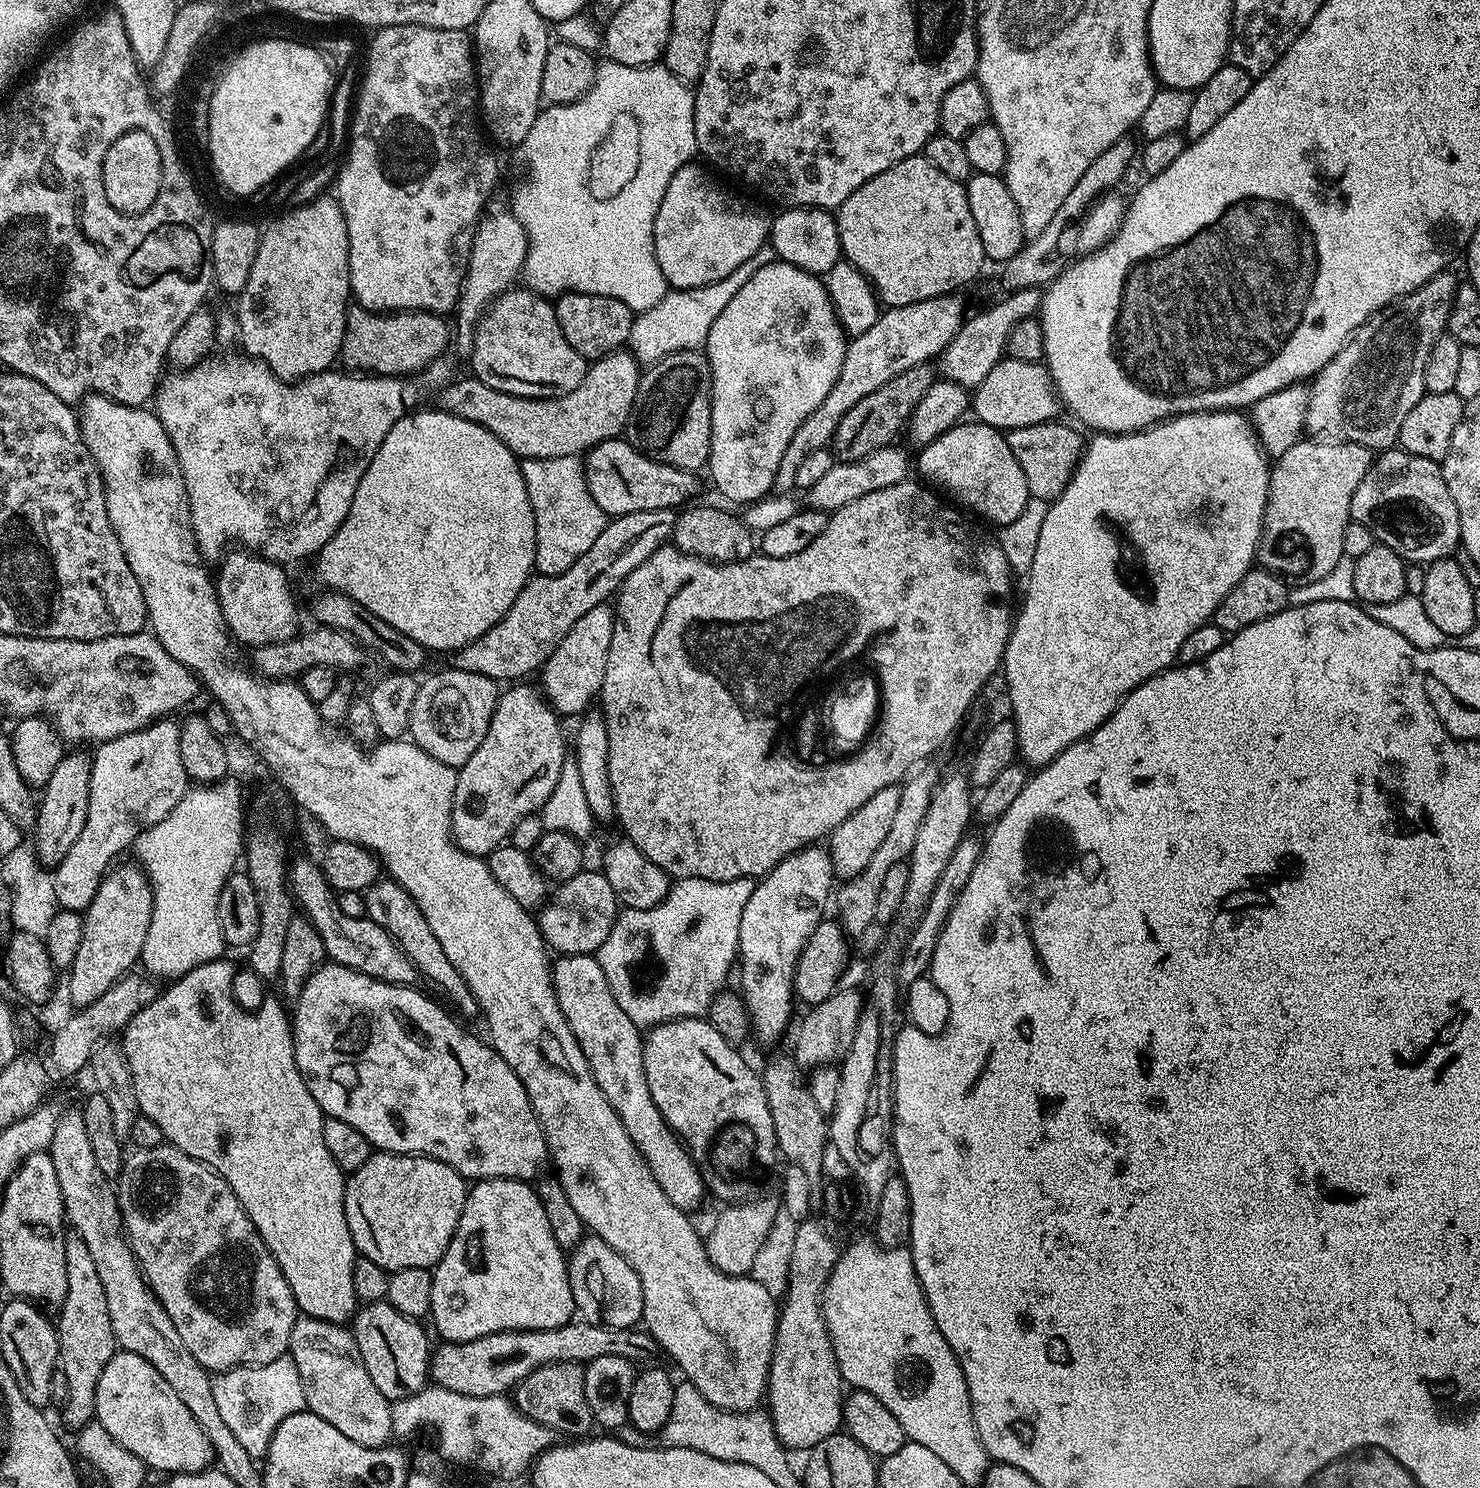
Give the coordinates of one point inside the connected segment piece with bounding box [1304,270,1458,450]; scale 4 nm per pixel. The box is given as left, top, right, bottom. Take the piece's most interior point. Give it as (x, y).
(1362, 396)

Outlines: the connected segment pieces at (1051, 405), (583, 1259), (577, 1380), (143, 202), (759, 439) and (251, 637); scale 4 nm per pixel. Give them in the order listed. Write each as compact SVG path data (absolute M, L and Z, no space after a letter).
M1002 358L996 363L994 370L990 370L990 374L986 374L986 378L982 378L982 382L974 389L974 395L970 400L971 415L979 423L997 430L1055 421L1056 411L1061 411L1061 408L1054 381L1048 375L1045 365L1011 358Z
M585 1235L580 1245L571 1249L568 1261L570 1290L574 1294L577 1313L589 1324L634 1328L644 1319L644 1295L642 1282L634 1274L634 1266L622 1258L602 1238Z
M547 1364L535 1368L514 1389L514 1405L526 1418L549 1427L564 1438L584 1438L593 1431L590 1402L586 1402L584 1370L578 1364Z
M128 131L118 138L103 158L103 189L107 201L124 215L144 213L157 200L163 188L161 154L157 143L146 131Z
M777 258L772 264L762 266L760 270L740 290L734 298L730 298L726 308L715 318L710 327L708 341L706 343L706 355L712 371L712 441L710 442L710 454L706 465L706 472L712 475L716 488L728 500L733 500L739 506L747 506L755 501L765 499L773 491L778 466L782 462L782 454L786 454L786 446L790 446L790 438L794 438L794 430L822 406L822 401L830 390L834 390L834 382L838 382L838 374L842 374L842 362L846 358L849 337L832 305L828 291L824 288L824 281L819 275L802 270L798 266L788 264Z
M232 550L219 561L220 573L214 576L216 597L220 603L221 617L231 635L241 645L252 644L280 644L284 640L293 639L297 635L296 629L296 600L292 597L292 588L288 585L288 576L283 567L275 560L267 560L264 556L257 556L247 550Z

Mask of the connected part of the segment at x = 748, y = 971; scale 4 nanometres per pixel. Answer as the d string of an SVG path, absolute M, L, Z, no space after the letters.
M820 846L801 848L800 851L787 856L778 866L774 866L765 876L759 877L756 889L747 893L740 905L740 946L738 949L738 972L740 968L739 991L748 1008L748 1019L752 1023L752 1032L764 1044L772 1044L788 1028L788 1019L792 1016L794 1005L794 970L800 957L802 946L810 934L820 924L820 908L829 907L830 897L834 892L834 873L832 860L827 851Z

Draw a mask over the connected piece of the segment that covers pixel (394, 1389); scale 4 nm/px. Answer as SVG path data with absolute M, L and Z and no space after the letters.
M387 1299L375 1300L372 1304L357 1307L350 1321L350 1331L362 1354L362 1362L374 1381L374 1386L382 1390L382 1394L389 1402L414 1395L429 1383L430 1347L428 1348L428 1336L424 1333L424 1326L419 1320L412 1320L406 1314L398 1314L398 1310L394 1310L394 1306L390 1306Z

